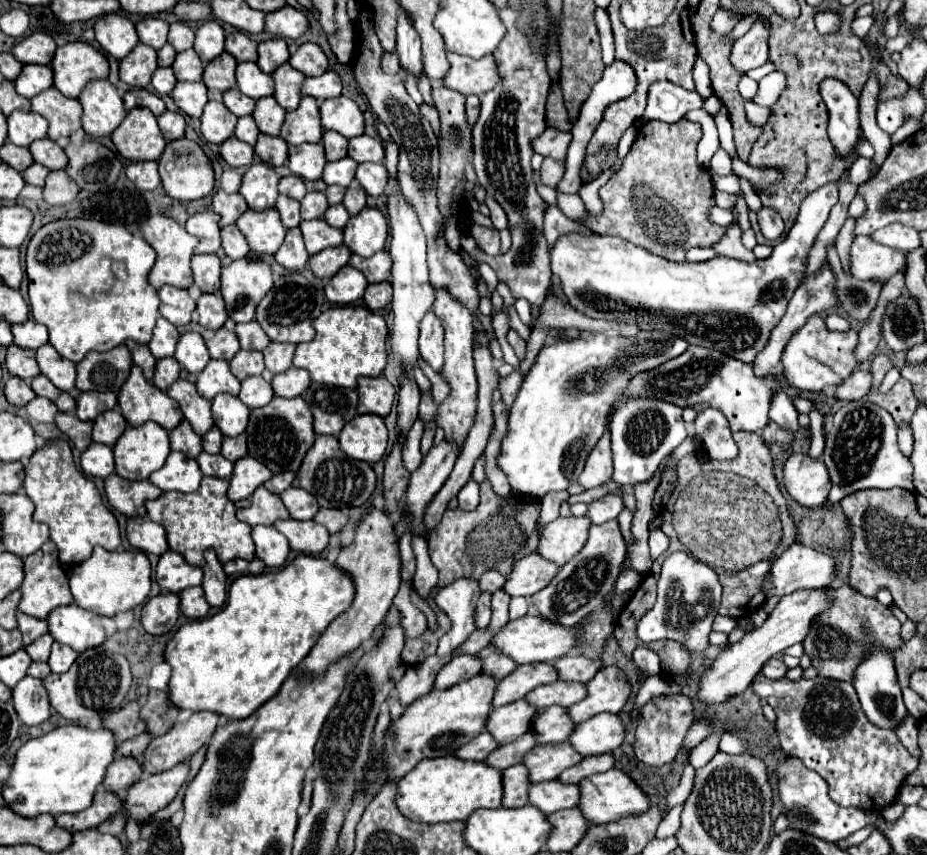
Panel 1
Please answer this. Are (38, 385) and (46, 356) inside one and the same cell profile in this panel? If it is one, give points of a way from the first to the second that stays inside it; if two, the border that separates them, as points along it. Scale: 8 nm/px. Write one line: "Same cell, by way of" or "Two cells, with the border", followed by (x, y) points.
Two cells, with the border (40, 374), (43, 374), (45, 375), (45, 377), (48, 377), (49, 381), (52, 381), (53, 385), (57, 386), (57, 389), (62, 389), (63, 391)

